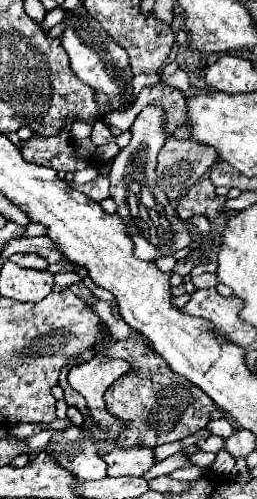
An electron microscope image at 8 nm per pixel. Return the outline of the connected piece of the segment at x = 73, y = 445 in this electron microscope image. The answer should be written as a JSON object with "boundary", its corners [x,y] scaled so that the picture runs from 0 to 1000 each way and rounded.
{"boundary":[[[265,852],[218,860],[218,872],[195,880],[195,900],[179,896],[171,904],[249,940],[280,940],[304,960],[397,960],[412,952],[412,928],[342,884],[327,856]]]}

